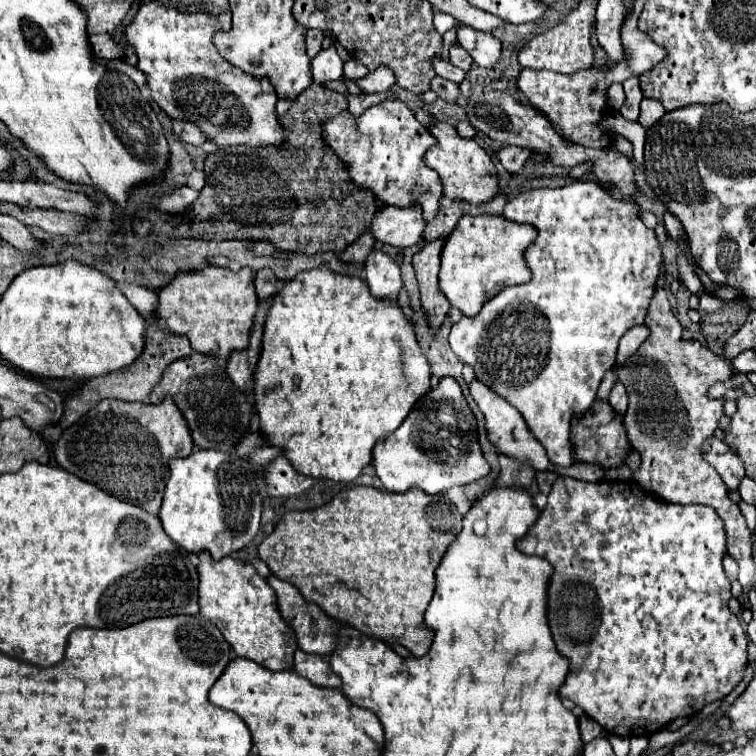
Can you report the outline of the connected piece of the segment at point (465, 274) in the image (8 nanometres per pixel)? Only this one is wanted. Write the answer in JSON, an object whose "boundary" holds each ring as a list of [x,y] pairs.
{"boundary":[[[465,215],[459,219],[453,233],[445,239],[441,251],[439,289],[451,305],[459,307],[463,315],[477,315],[479,309],[501,293],[505,287],[523,285],[531,279],[531,271],[523,261],[523,251],[535,239],[531,225],[515,225],[503,215]]]}

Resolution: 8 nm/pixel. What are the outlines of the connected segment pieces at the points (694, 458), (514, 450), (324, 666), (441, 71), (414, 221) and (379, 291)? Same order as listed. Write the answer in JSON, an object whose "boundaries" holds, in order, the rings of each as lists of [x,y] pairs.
{"boundaries":[[[[657,287],[651,299],[645,325],[649,327],[645,343],[623,365],[613,367],[617,381],[625,385],[629,397],[625,429],[633,449],[641,455],[641,465],[633,473],[633,481],[655,497],[663,497],[663,501],[713,507],[725,525],[727,551],[739,565],[739,583],[749,587],[755,577],[751,531],[737,503],[729,499],[719,473],[701,455],[703,441],[715,433],[723,415],[723,399],[711,399],[707,391],[711,385],[731,379],[731,363],[699,341],[683,341],[681,323],[671,311],[663,287]]],[[[473,379],[469,385],[469,393],[475,399],[477,407],[481,409],[481,413],[485,415],[485,427],[487,427],[487,437],[489,441],[499,449],[499,453],[517,459],[517,461],[527,461],[531,463],[531,467],[535,471],[547,471],[549,469],[549,461],[545,455],[543,445],[539,445],[539,441],[535,441],[535,437],[531,435],[527,423],[523,421],[523,417],[519,415],[517,409],[513,409],[505,399],[501,399],[499,395],[495,395],[489,387],[485,387],[481,381]]],[[[301,649],[295,653],[295,673],[307,677],[315,685],[341,687],[341,677],[337,677],[333,673],[333,669],[329,667],[329,661],[325,657],[311,655]]],[[[433,57],[433,59],[431,59],[431,67],[433,67],[433,71],[435,71],[439,77],[449,79],[449,81],[453,81],[453,83],[461,83],[461,81],[465,79],[465,73],[463,73],[461,69],[457,69],[455,65],[451,65],[449,61],[445,61],[445,59],[441,59],[441,57]]],[[[387,205],[375,213],[369,229],[375,241],[405,249],[421,241],[425,221],[419,207],[399,209],[399,207]]],[[[373,249],[373,253],[367,257],[365,275],[371,295],[375,299],[397,299],[403,281],[401,281],[399,265],[387,253]]]]}

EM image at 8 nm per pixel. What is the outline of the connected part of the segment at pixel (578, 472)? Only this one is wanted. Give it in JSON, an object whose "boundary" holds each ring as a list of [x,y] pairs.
{"boundary":[[[573,463],[569,469],[553,467],[553,473],[569,475],[575,479],[585,479],[585,481],[601,481],[605,475],[605,471],[599,465],[589,465],[589,463]]]}

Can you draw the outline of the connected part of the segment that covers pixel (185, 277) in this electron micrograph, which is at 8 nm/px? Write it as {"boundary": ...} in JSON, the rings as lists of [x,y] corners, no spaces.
{"boundary":[[[207,265],[203,269],[197,269],[195,273],[177,273],[175,279],[159,289],[159,305],[155,313],[163,323],[169,327],[171,333],[175,335],[185,335],[191,341],[193,351],[199,353],[213,353],[219,357],[219,361],[227,361],[231,351],[245,349],[247,347],[247,337],[249,329],[257,311],[257,295],[255,295],[255,285],[253,285],[253,271],[251,269],[239,269],[237,273],[227,269],[227,267],[215,267]]]}

